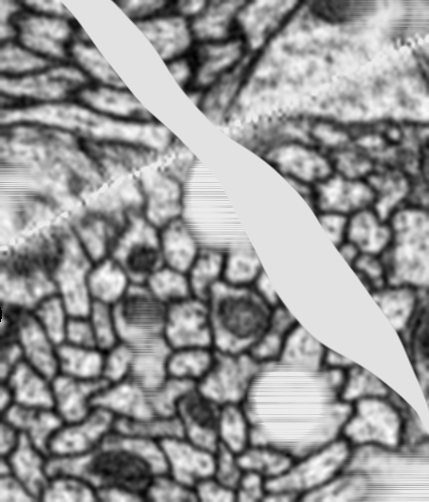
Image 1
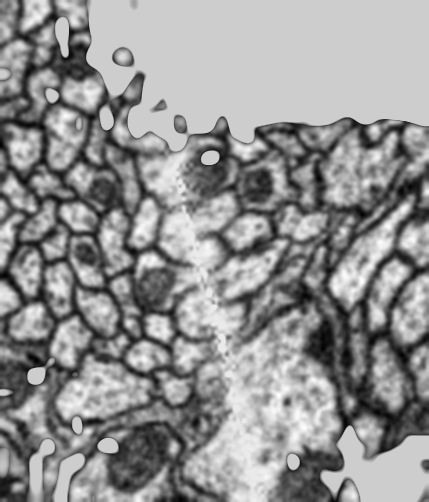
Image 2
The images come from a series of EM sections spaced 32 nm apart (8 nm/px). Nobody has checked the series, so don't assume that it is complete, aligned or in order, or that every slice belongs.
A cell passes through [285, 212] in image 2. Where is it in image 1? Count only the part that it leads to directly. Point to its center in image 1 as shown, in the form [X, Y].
[165, 199]

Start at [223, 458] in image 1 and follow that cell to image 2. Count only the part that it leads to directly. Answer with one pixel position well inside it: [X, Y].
[43, 182]

